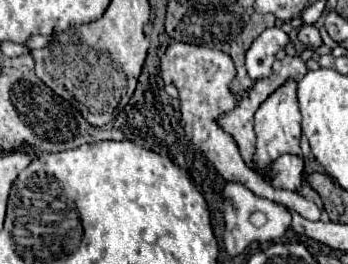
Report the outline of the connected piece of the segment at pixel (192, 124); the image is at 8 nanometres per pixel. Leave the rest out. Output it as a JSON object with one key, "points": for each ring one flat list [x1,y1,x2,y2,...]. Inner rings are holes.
{"points":[[171,40,167,50,165,50,165,54,161,56,161,78,165,82,175,84,177,90,179,90,181,120,185,124,185,134,207,156,207,160,215,166,215,170,227,182,239,182,245,188,249,188,255,196,279,202,279,204,287,206,287,208,299,212,307,220,319,220,321,218,321,212,319,212,319,208,313,202,305,200,297,192,277,190,277,188,269,186,257,172,253,172,243,162,235,140,217,126,217,122,215,122,217,116,223,114,223,112,229,112,237,104,233,100,233,94,229,92,229,82,235,78,235,66,233,66,233,60,225,52,211,50,211,48,205,48,205,46,191,46,191,44,183,44,183,42]]}

